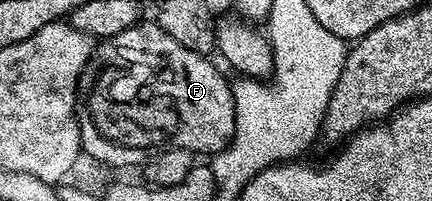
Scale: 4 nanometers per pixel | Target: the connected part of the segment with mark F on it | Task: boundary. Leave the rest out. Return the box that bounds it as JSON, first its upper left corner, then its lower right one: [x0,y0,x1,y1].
[78,19,236,169]

